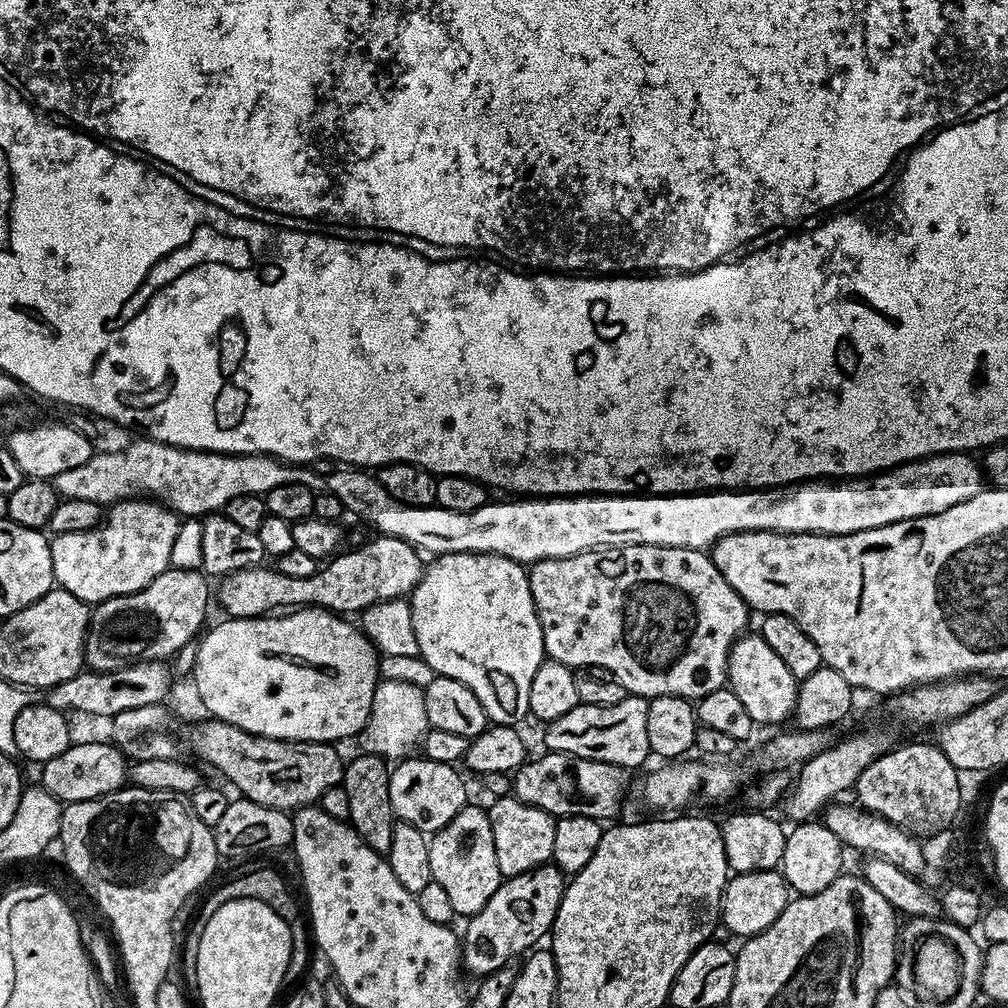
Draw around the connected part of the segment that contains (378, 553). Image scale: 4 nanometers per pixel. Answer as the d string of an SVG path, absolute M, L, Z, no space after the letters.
M373 535L373 540L352 548L349 552L341 551L333 555L323 566L317 567L310 578L290 578L290 574L282 574L274 566L257 566L254 568L243 568L237 572L231 572L229 576L223 577L220 584L220 604L225 608L229 617L245 620L255 616L266 616L277 610L295 610L301 606L313 608L324 608L327 612L337 614L359 614L366 606L376 604L380 600L398 600L407 597L415 590L416 584L422 578L426 567L421 553L404 540L393 536Z

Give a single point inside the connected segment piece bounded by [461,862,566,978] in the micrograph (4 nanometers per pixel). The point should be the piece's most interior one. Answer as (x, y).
(521, 912)

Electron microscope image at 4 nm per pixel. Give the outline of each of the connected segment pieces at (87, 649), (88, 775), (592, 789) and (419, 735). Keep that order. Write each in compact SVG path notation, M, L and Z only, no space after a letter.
M170 566L142 590L125 596L115 596L95 605L88 618L88 633L84 639L85 665L94 672L109 672L124 668L129 662L167 661L174 657L182 650L182 646L197 639L198 633L205 627L204 615L208 612L208 583L210 583L209 577L203 571L182 570Z
M88 740L85 744L73 742L58 758L50 758L39 769L39 783L50 795L64 804L83 800L93 800L108 796L111 792L125 787L130 764L123 752L111 742L103 744L100 740Z
M545 751L543 755L537 760L529 759L516 769L511 777L511 795L530 806L538 806L557 818L585 816L601 822L612 822L619 817L616 815L620 812L620 803L628 788L629 769L619 768L610 762L583 760L565 752Z
M381 679L377 681L374 697L371 698L370 714L364 724L359 740L367 755L382 756L385 759L400 760L427 735L430 725L426 718L426 702L423 687L408 680Z

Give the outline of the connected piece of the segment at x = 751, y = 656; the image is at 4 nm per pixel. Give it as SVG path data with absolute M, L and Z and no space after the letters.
M759 634L748 635L741 635L732 643L728 655L727 687L738 694L742 706L746 706L750 713L753 725L780 724L787 716L789 719L793 715L798 681Z

